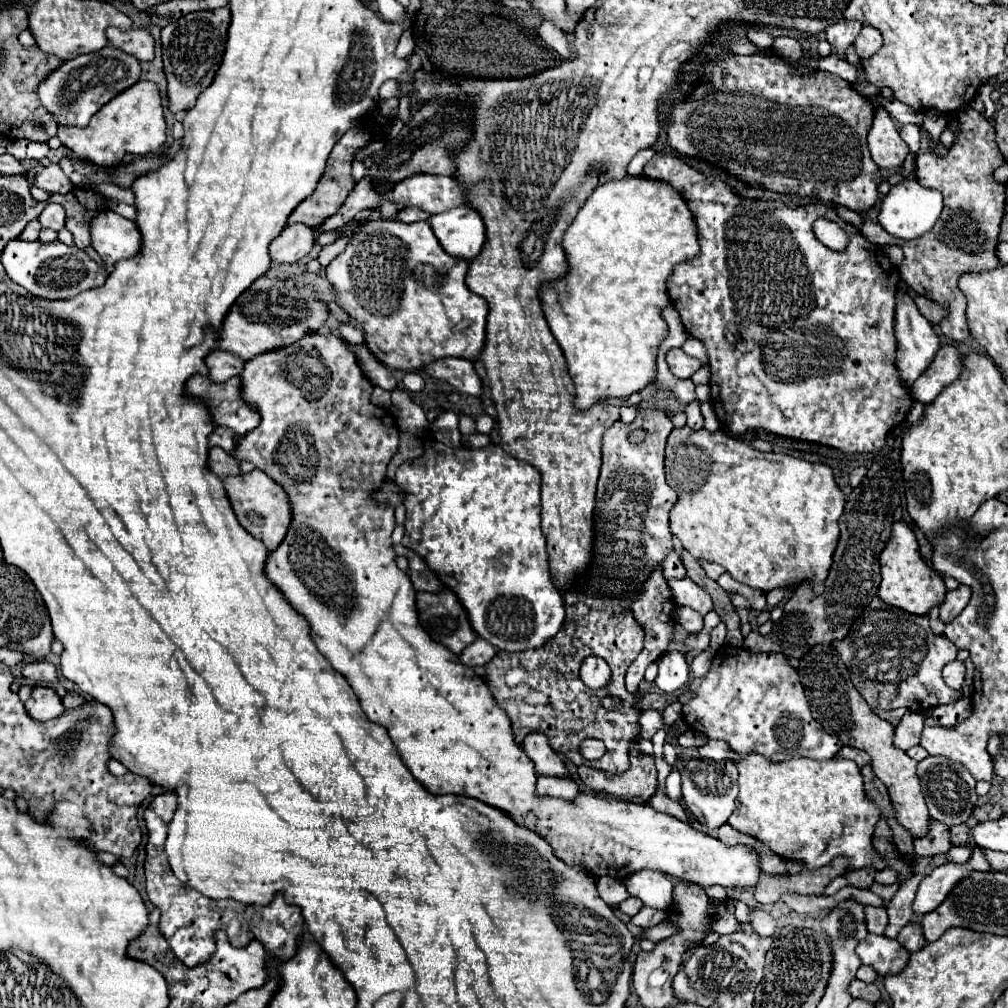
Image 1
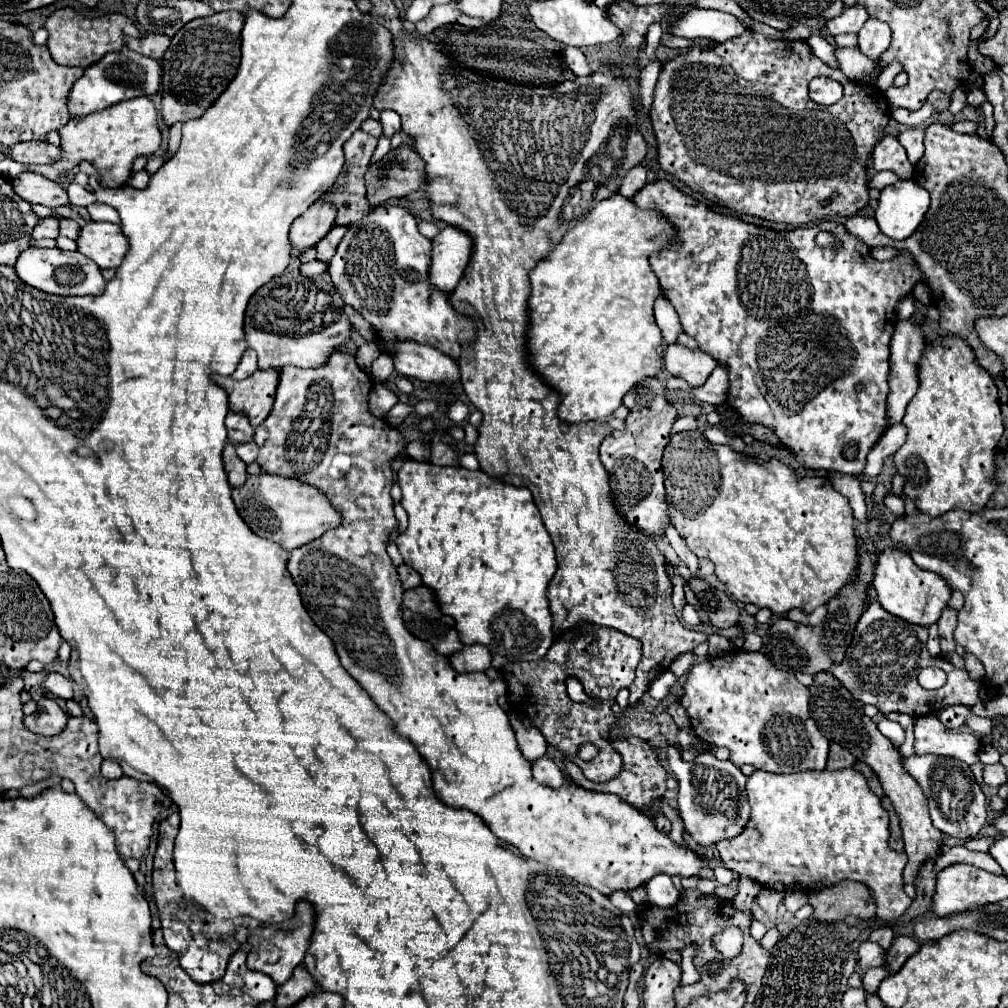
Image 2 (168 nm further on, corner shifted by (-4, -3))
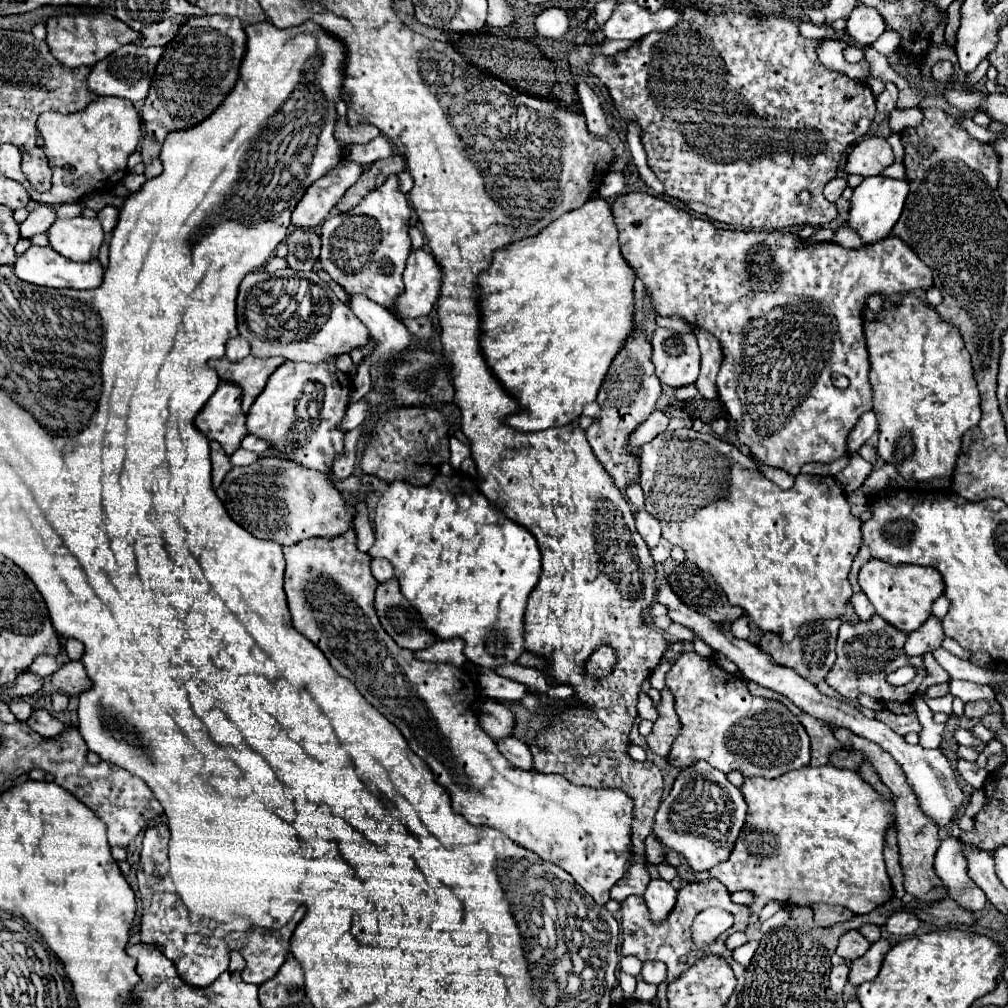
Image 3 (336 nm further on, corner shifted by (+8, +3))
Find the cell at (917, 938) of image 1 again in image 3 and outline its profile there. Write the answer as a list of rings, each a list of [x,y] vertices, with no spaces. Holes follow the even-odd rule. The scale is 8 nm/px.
[[[877,940],[875,944],[871,944],[871,948],[865,952],[865,956],[857,958],[851,962],[851,972],[849,972],[849,982],[853,986],[861,986],[863,982],[869,982],[877,976],[879,966],[885,958],[885,954],[889,952],[891,944],[887,940]]]

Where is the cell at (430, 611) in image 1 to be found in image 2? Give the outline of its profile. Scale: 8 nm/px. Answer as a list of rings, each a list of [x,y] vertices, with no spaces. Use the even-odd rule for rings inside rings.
[[[419,586],[413,590],[405,590],[403,620],[411,634],[431,642],[443,656],[451,656],[463,646],[457,636],[453,618],[441,612],[431,588]]]

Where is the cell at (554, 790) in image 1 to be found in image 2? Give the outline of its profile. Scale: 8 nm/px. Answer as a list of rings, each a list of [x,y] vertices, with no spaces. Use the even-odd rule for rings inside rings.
[[[541,758],[533,762],[533,776],[539,780],[539,784],[547,784],[551,788],[561,788],[565,784],[561,768],[551,758]]]

